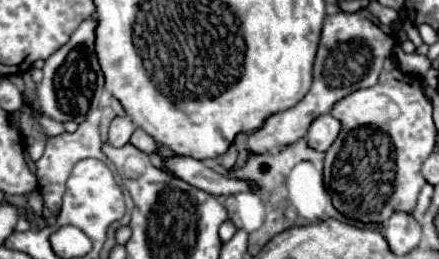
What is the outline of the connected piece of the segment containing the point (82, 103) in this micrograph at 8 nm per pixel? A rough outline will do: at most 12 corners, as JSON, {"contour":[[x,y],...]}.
{"contour":[[84,20],[42,68],[42,112],[84,122],[104,74],[94,20]]}

